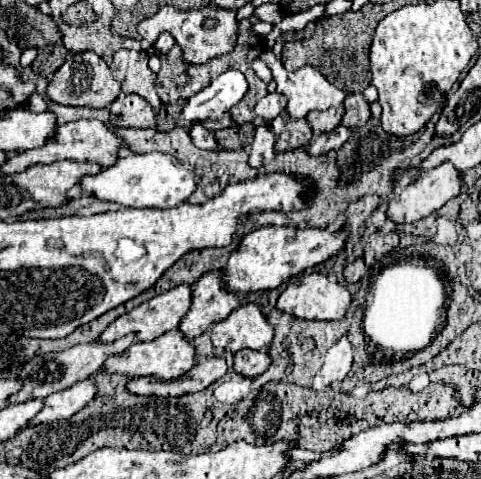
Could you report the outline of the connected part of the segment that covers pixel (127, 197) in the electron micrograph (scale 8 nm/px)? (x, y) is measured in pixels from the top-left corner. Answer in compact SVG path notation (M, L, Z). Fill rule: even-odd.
M162 152L120 156L116 164L102 168L94 176L84 176L80 186L98 200L116 202L132 208L174 208L180 206L196 190L196 174L180 164L174 156Z

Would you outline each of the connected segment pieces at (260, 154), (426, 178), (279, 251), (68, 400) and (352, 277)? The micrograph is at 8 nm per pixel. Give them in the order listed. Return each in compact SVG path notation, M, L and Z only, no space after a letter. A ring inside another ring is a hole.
M258 122L248 164L250 164L252 168L260 168L260 166L272 162L272 158L276 156L276 152L274 152L274 142L276 142L276 138L274 138L274 134L270 132L270 128L268 128L264 122Z
M444 162L444 164L440 164L440 166L432 168L432 170L428 170L422 178L418 178L418 180L412 182L412 184L408 184L398 196L394 196L394 198L388 202L388 212L386 212L386 216L388 216L388 220L392 220L392 222L396 222L396 224L418 222L420 218L430 216L434 210L442 208L450 198L458 196L458 194L460 194L460 188L462 188L462 184L460 184L460 172L458 172L452 164Z
M264 226L256 228L240 240L240 246L230 254L226 266L222 268L224 288L234 294L272 290L286 282L290 276L304 272L320 262L332 258L346 242L346 230L322 230L322 228L290 228L290 226Z
M82 380L72 384L72 388L54 392L44 398L44 408L30 420L30 424L50 424L54 420L66 420L82 410L96 394L94 380Z
M356 258L352 264L348 264L348 266L344 268L344 280L346 280L347 283L357 283L366 272L368 272L368 268L366 268L364 260L362 260L362 258Z

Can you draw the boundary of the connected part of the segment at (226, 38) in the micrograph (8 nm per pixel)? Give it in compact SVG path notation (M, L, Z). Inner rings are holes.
M164 6L152 18L142 20L138 24L138 32L150 44L154 44L162 32L170 32L174 36L176 44L182 48L184 62L206 64L208 60L228 54L234 48L236 34L238 34L238 20L236 20L234 10L224 10L224 8L216 8L216 6L206 6L202 10L178 10L174 6Z

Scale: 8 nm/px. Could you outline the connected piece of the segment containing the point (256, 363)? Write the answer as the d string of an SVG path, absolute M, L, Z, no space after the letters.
M240 350L234 354L234 372L256 378L270 366L270 356L264 350Z

